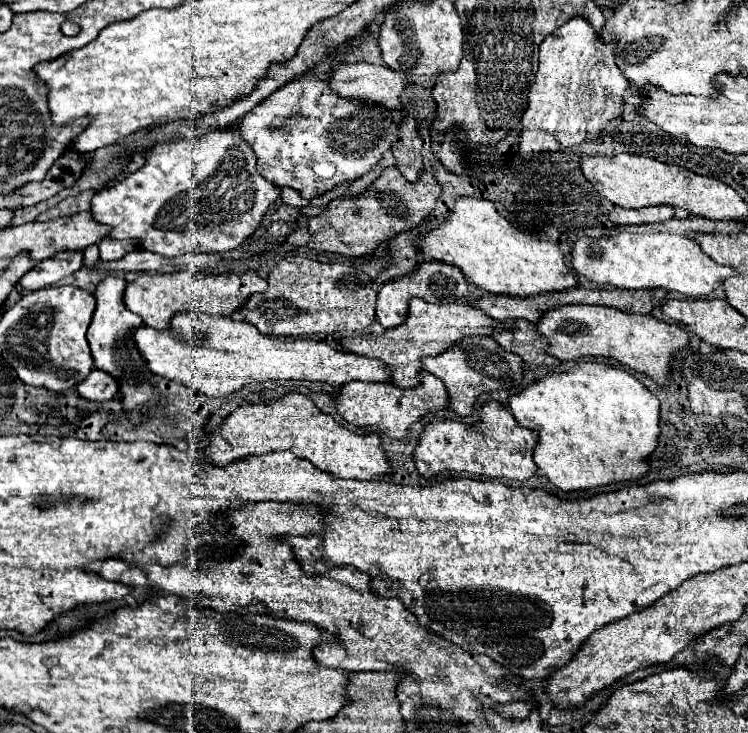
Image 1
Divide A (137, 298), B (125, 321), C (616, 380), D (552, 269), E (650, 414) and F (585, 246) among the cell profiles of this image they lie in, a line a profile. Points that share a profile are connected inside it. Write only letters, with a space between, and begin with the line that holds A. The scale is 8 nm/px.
A
B
C E
D
F

